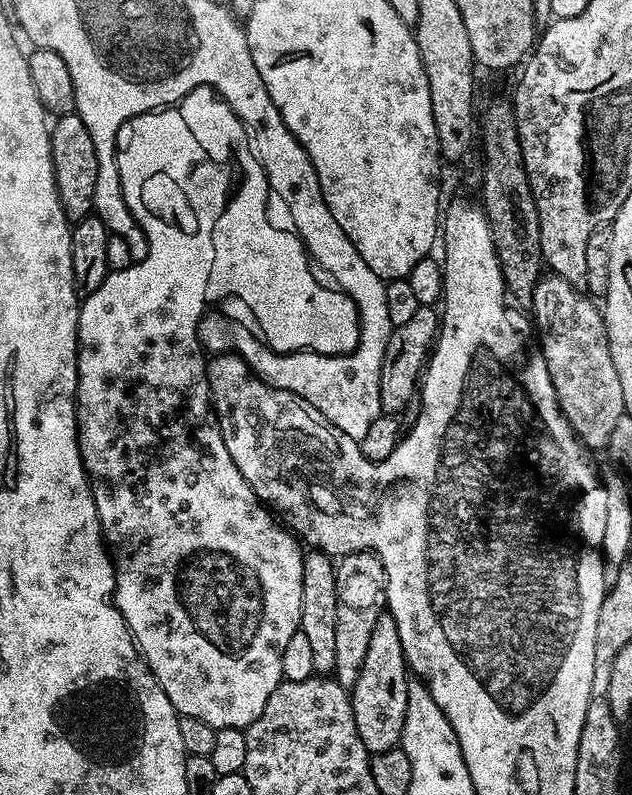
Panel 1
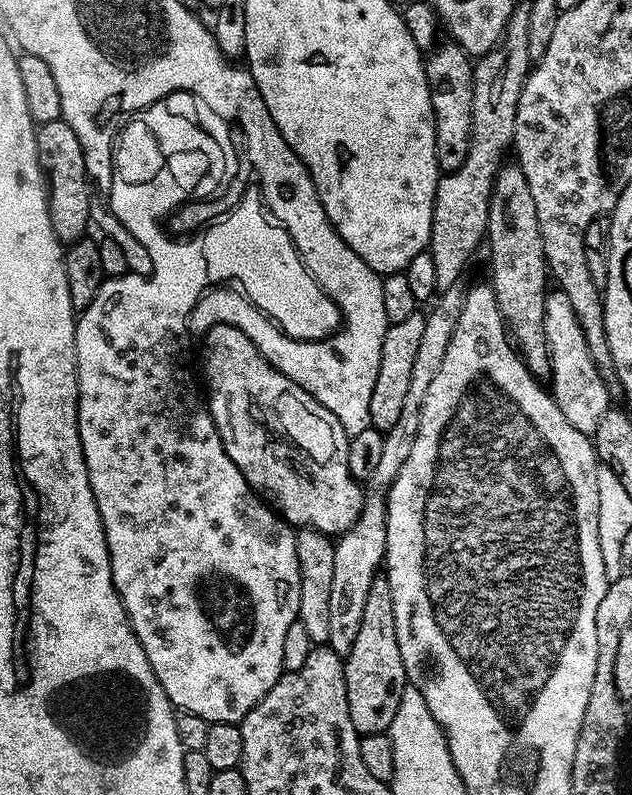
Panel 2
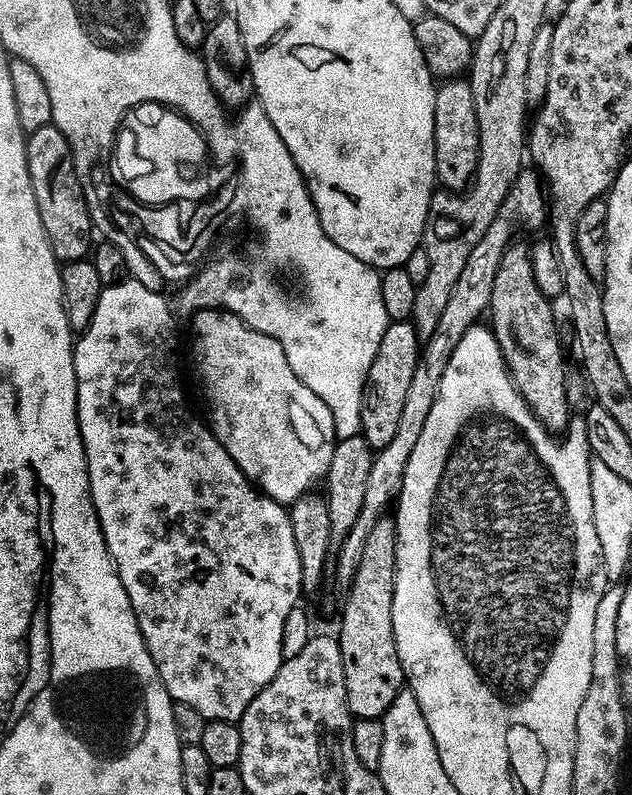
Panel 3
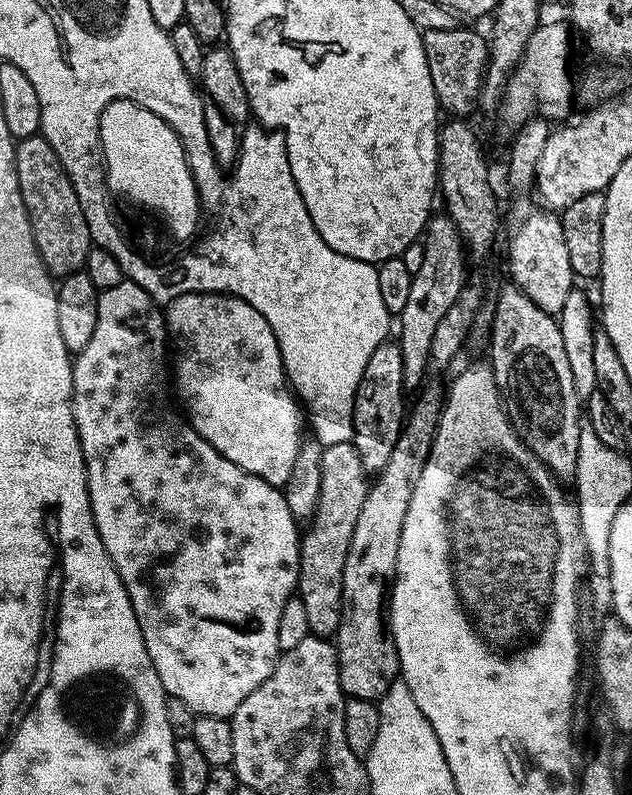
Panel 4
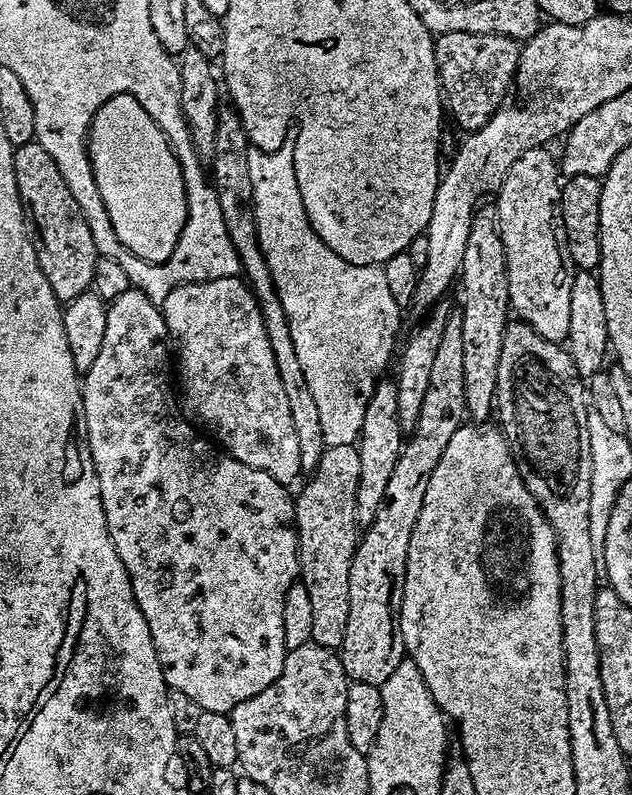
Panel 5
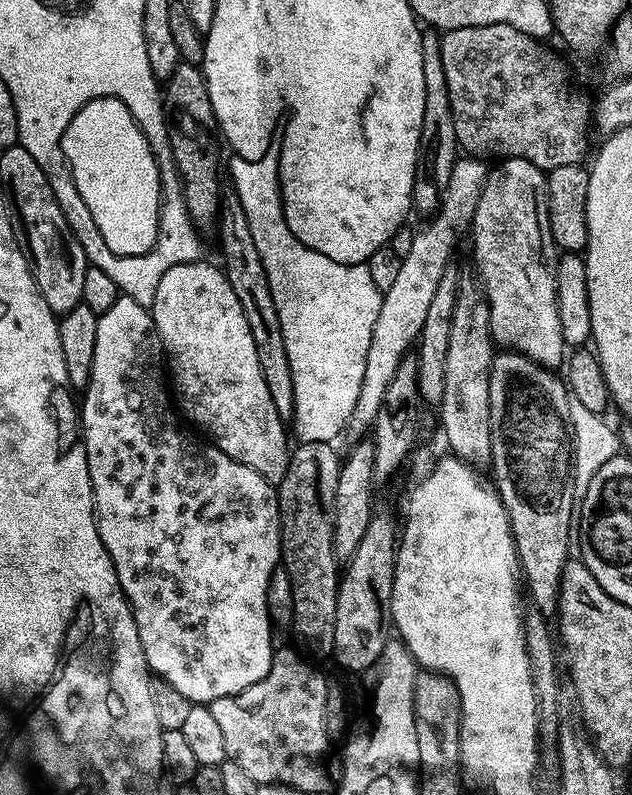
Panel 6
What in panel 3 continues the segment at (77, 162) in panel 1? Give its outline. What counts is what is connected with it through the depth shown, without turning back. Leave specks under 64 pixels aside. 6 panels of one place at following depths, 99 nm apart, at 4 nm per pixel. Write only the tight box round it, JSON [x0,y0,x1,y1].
[24,123,94,262]

